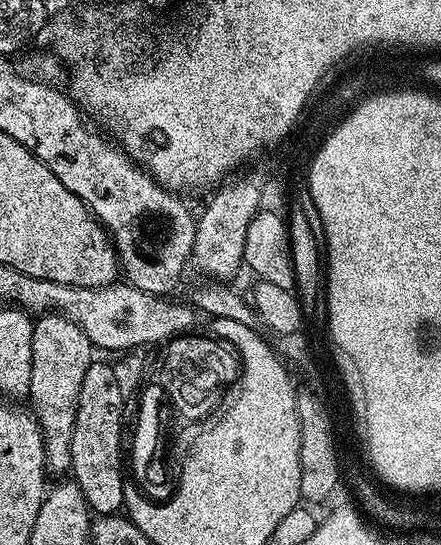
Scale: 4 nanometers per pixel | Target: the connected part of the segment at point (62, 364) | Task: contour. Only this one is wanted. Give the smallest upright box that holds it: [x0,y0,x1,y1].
[30,312,94,476]

